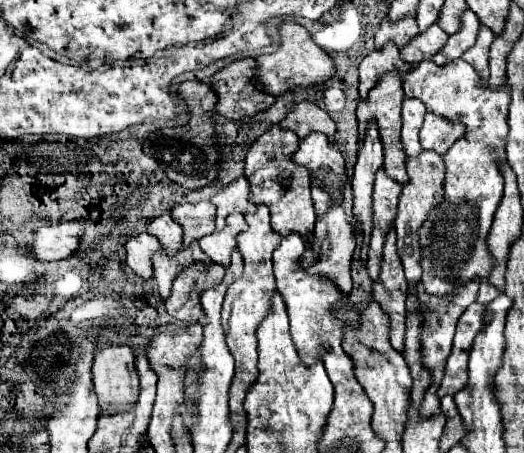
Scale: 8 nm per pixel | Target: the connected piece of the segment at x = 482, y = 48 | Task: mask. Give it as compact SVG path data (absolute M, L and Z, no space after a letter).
M482 24L478 30L476 44L462 54L462 60L466 60L470 66L482 72L482 76L488 76L488 50L490 50L492 40L494 40L494 32L490 32L490 28Z

